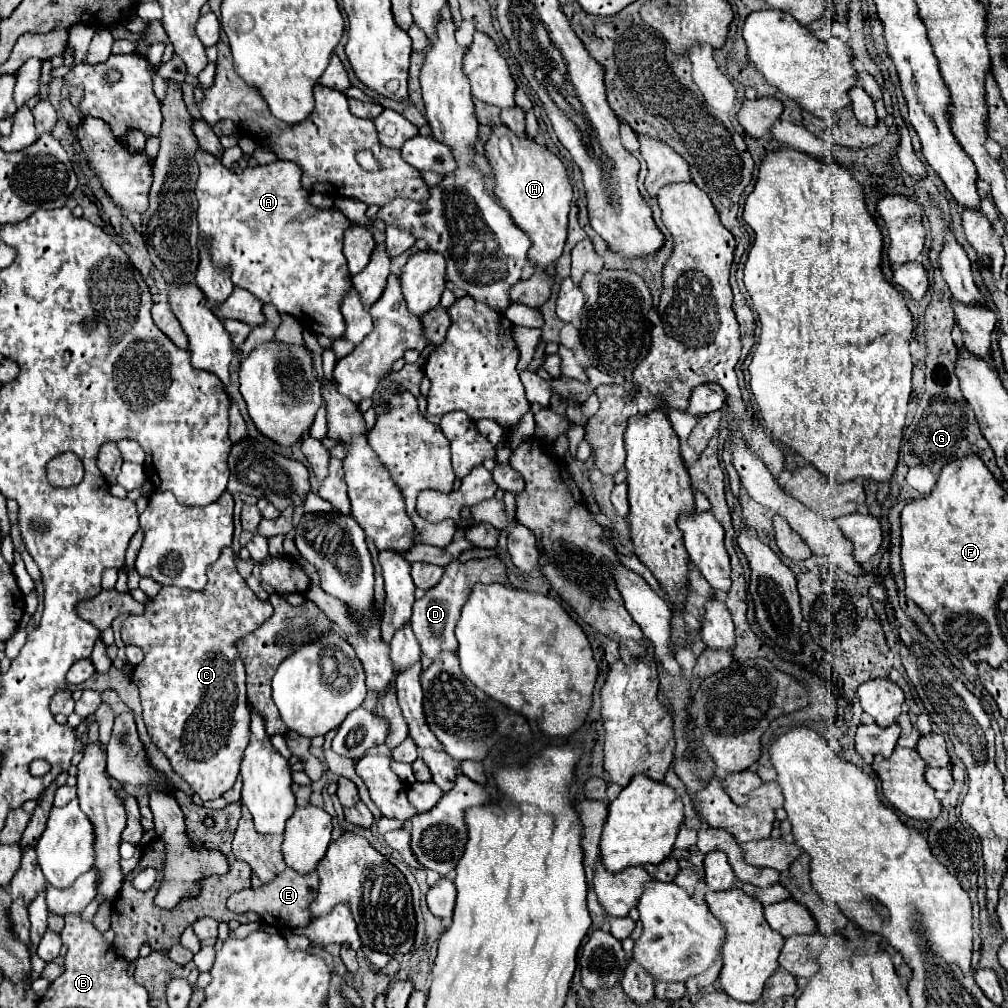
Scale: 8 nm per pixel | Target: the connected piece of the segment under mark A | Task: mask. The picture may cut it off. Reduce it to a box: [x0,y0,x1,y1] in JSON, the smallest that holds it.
[197,151,351,339]

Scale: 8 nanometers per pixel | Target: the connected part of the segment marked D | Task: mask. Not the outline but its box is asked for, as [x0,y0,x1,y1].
[411,557,509,659]

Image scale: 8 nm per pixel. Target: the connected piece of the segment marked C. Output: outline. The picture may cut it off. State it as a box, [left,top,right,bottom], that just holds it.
[121,547,273,801]

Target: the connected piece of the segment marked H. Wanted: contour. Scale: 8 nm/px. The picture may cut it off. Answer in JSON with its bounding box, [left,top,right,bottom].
[485,125,573,269]

